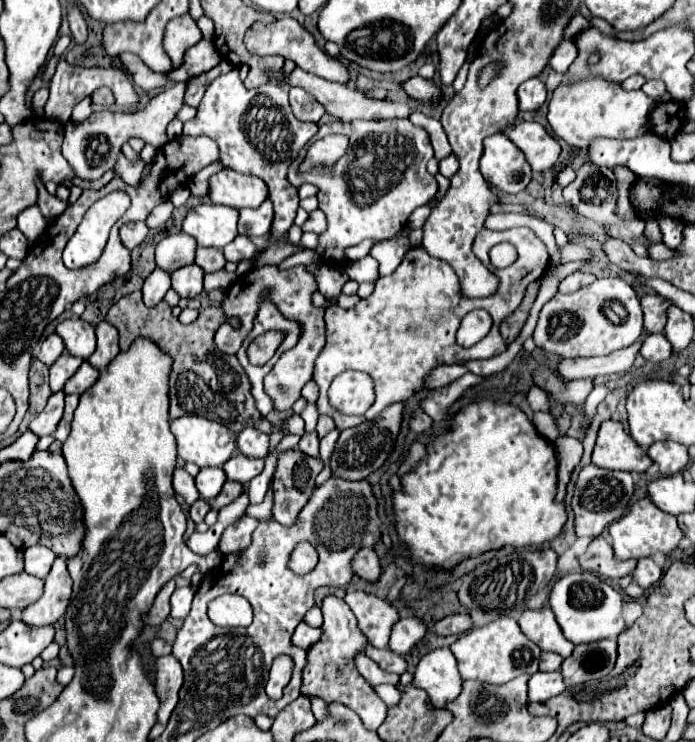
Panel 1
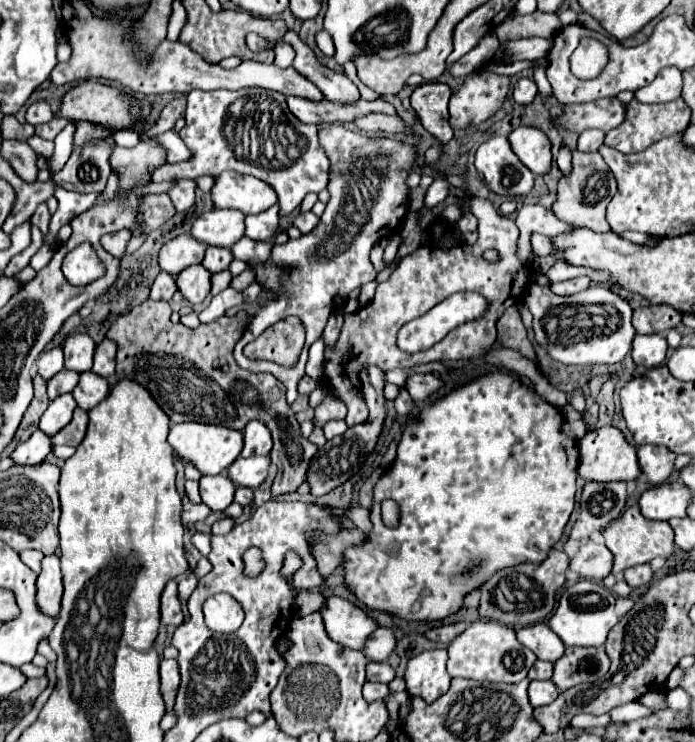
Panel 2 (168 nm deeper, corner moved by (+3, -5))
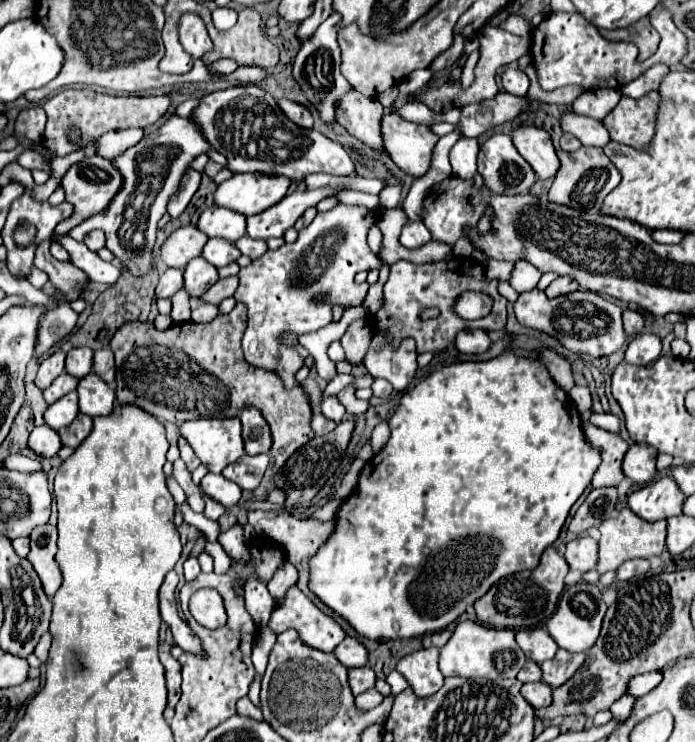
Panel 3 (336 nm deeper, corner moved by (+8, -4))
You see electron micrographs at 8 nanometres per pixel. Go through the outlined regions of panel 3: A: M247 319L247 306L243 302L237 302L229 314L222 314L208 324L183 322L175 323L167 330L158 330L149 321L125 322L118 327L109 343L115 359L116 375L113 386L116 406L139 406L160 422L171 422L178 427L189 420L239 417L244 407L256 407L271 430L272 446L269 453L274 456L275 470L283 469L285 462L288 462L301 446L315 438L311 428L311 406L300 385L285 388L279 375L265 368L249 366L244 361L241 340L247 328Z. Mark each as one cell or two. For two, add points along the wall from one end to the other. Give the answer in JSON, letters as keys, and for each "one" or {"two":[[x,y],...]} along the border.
{"A":"one"}

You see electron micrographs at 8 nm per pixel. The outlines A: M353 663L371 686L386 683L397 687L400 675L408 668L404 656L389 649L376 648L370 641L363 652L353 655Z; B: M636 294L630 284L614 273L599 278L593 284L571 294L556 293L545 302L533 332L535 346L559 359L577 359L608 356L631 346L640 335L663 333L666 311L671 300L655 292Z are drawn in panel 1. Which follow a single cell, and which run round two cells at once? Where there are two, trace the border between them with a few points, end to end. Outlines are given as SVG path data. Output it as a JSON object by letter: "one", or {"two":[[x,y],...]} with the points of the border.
{"A":{"two":[[362,653],[365,653],[382,668],[399,675]]},"B":{"two":[[640,294],[638,300],[642,313],[642,331],[644,333]]}}

